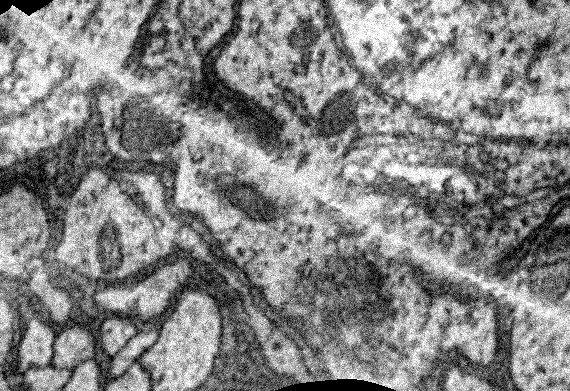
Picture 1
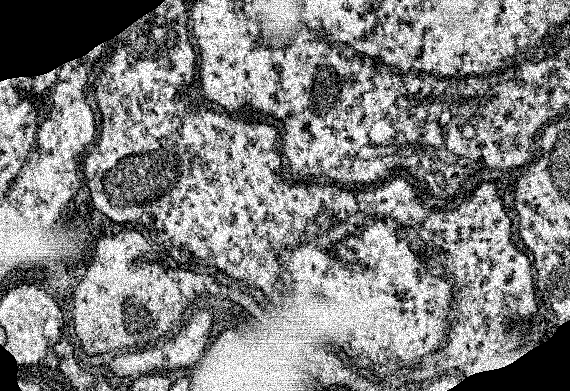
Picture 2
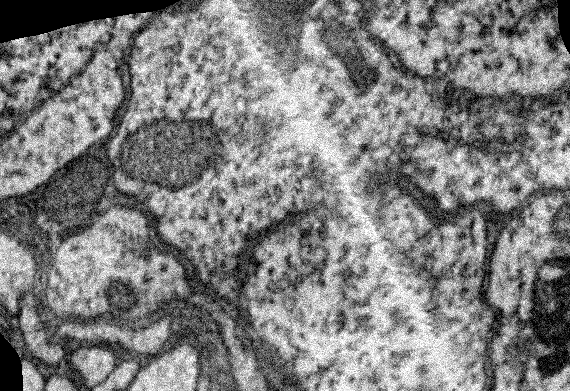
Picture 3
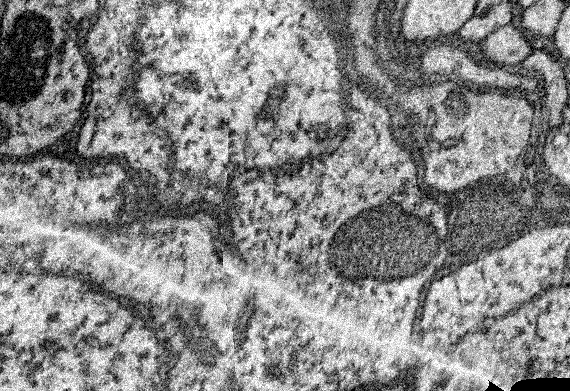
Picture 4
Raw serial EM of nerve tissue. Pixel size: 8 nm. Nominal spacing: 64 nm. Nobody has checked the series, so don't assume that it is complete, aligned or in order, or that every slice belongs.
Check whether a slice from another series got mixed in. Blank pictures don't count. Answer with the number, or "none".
none

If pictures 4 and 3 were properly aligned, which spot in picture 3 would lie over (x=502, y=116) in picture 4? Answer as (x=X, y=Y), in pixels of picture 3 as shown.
(x=77, y=301)

